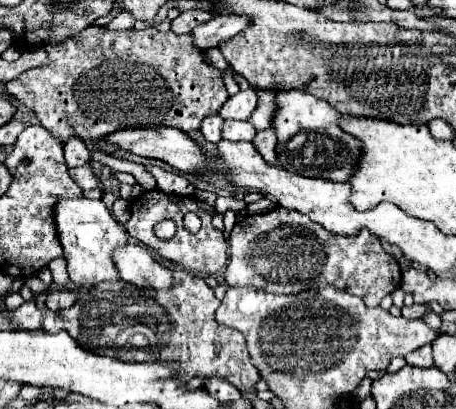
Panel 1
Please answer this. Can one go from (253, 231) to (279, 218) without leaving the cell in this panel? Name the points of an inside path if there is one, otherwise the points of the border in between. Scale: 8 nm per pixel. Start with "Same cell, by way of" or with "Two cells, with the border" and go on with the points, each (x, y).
Same cell, by way of (266, 226)

